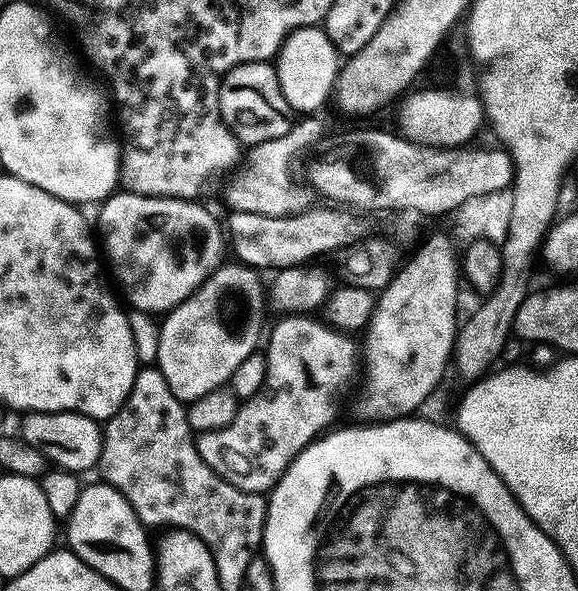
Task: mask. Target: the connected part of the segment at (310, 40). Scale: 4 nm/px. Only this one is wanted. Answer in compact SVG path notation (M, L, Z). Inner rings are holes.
M319 26L298 27L286 36L274 60L276 76L286 101L296 113L316 113L328 101L336 86L338 52ZM304 111L304 112L300 112Z

